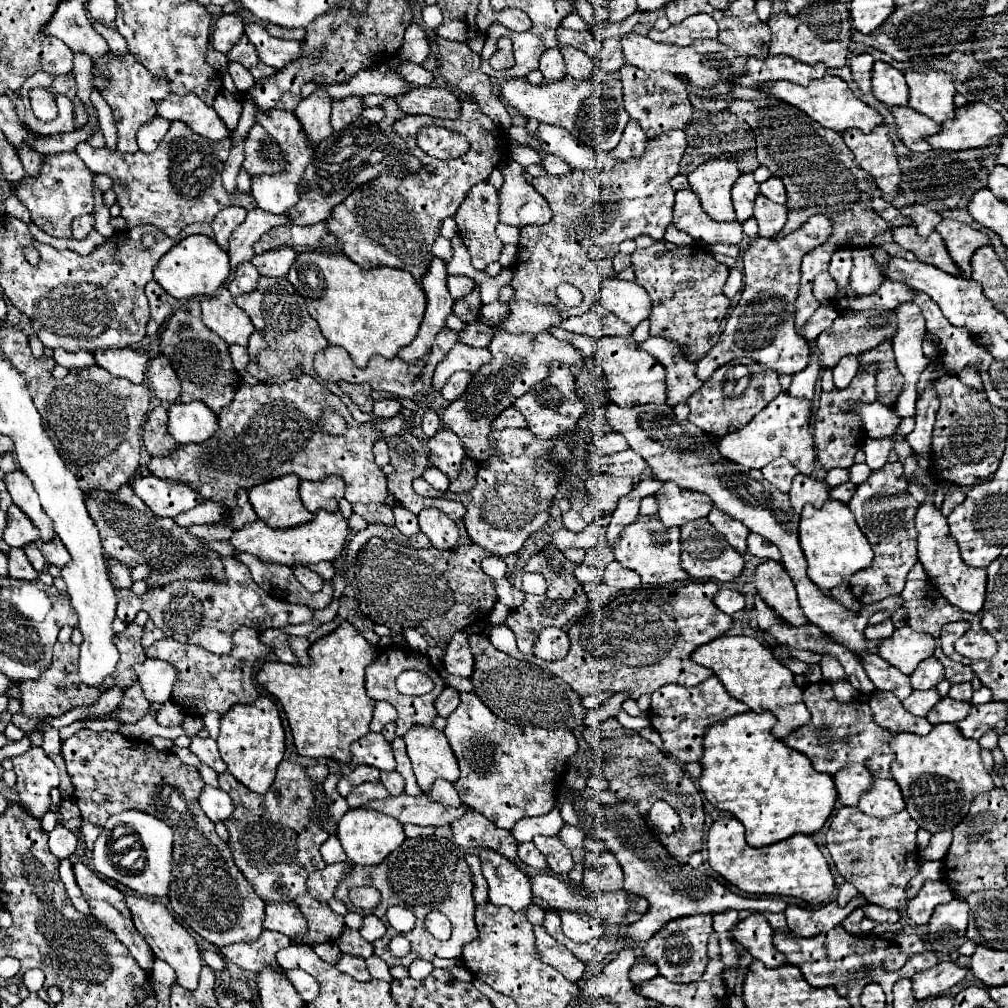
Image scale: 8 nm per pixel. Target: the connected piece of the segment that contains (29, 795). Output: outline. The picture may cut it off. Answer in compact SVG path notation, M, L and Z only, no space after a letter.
M31 747L27 753L13 757L13 771L17 773L15 791L27 813L41 819L51 809L51 789L59 787L57 765L45 755L41 747Z

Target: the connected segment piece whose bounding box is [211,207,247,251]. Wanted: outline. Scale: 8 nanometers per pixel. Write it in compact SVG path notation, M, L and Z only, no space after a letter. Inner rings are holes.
M227 207L221 213L217 213L217 217L213 219L211 227L215 231L215 241L227 251L229 249L229 237L235 231L237 225L241 225L245 221L247 211L243 207Z

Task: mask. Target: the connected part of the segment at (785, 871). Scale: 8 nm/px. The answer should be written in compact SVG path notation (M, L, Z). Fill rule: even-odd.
M721 817L707 833L707 853L711 869L745 893L793 895L813 905L827 903L835 893L835 877L827 865L827 859L809 835L793 835L787 841L753 849L745 843L743 823L735 817Z

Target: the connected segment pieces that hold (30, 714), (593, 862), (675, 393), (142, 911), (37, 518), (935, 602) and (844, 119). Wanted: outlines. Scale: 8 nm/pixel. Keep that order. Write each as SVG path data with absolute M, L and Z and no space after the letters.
M56 642L53 647L53 663L49 665L49 669L37 681L25 681L19 685L21 709L17 713L13 713L11 723L17 725L23 733L33 733L35 727L39 723L43 723L45 717L59 717L73 707L91 705L99 697L99 691L91 689L79 681L77 659L79 659L79 647L77 645Z
M587 853L583 887L591 893L623 889L623 871L611 853Z
M649 335L643 343L635 343L635 345L637 349L645 349L647 353L651 353L667 369L667 391L669 391L667 405L669 407L677 403L685 403L687 397L703 385L701 379L697 379L697 365L689 363L689 359L681 355L679 343Z
M127 893L125 895L125 901L127 901L127 907L131 909L131 915L133 915L133 923L135 923L135 929L141 933L141 937L147 941L147 945L153 949L155 957L167 961L175 973L177 973L177 983L181 983L185 989L193 991L197 987L197 981L199 981L199 971L203 967L203 959L201 959L201 953L199 949L195 949L195 939L189 935L187 929L183 929L175 917L167 911L167 907L161 903L161 901L155 901L155 899L145 899L145 897L139 897L135 893Z
M15 469L13 473L5 475L5 485L13 497L13 503L21 511L25 511L25 515L29 515L29 519L39 527L41 541L47 543L49 539L57 537L57 533L53 531L53 521L45 515L43 507L39 505L37 491L33 491L33 483L29 483L29 477L23 471Z
M917 561L913 565L913 569L909 571L907 575L907 583L905 583L905 589L901 591L901 597L903 597L903 609L907 611L909 619L907 619L907 625L911 625L913 631L925 631L925 633L931 633L935 639L939 637L939 631L945 623L953 623L953 621L969 621L973 623L973 627L979 627L979 615L973 615L973 613L965 613L961 611L959 607L953 607L939 591L937 587L933 587L925 567L921 565L921 561Z
M825 75L823 79L817 79L817 81L809 83L807 87L789 83L789 81L777 81L777 83L771 83L771 95L775 99L795 105L797 109L805 111L811 119L815 119L823 127L839 131L839 133L843 133L847 129L861 129L863 133L869 133L873 127L883 123L881 113L877 113L873 107L869 107L867 103L857 99L855 93L849 89L849 85L835 75Z

